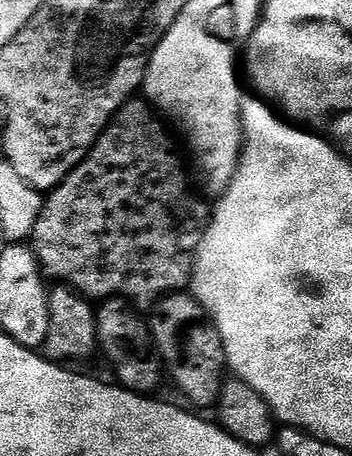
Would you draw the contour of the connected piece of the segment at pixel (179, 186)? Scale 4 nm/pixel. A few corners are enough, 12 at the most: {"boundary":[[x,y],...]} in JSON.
{"boundary":[[143,98],[30,246],[89,301],[191,284],[210,207]]}

